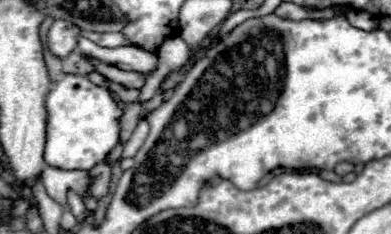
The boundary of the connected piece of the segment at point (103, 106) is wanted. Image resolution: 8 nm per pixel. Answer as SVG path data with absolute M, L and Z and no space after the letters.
M65 75L45 99L47 109L47 145L45 163L57 169L93 169L119 143L121 109L107 89L93 85L87 77Z

